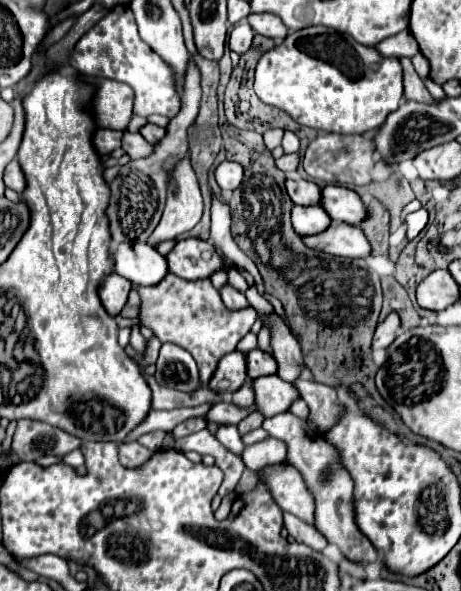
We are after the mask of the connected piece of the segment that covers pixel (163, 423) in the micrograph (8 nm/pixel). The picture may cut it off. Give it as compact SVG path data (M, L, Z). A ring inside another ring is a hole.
M203 404L203 406L195 406L195 408L175 408L175 410L151 410L151 412L147 414L145 422L141 422L139 428L135 428L135 430L129 434L129 438L127 438L125 442L137 440L141 434L151 432L151 430L173 430L177 424L181 424L181 422L187 420L187 418L193 418L193 416L207 416L207 412L209 412L211 408L213 408L213 404Z

